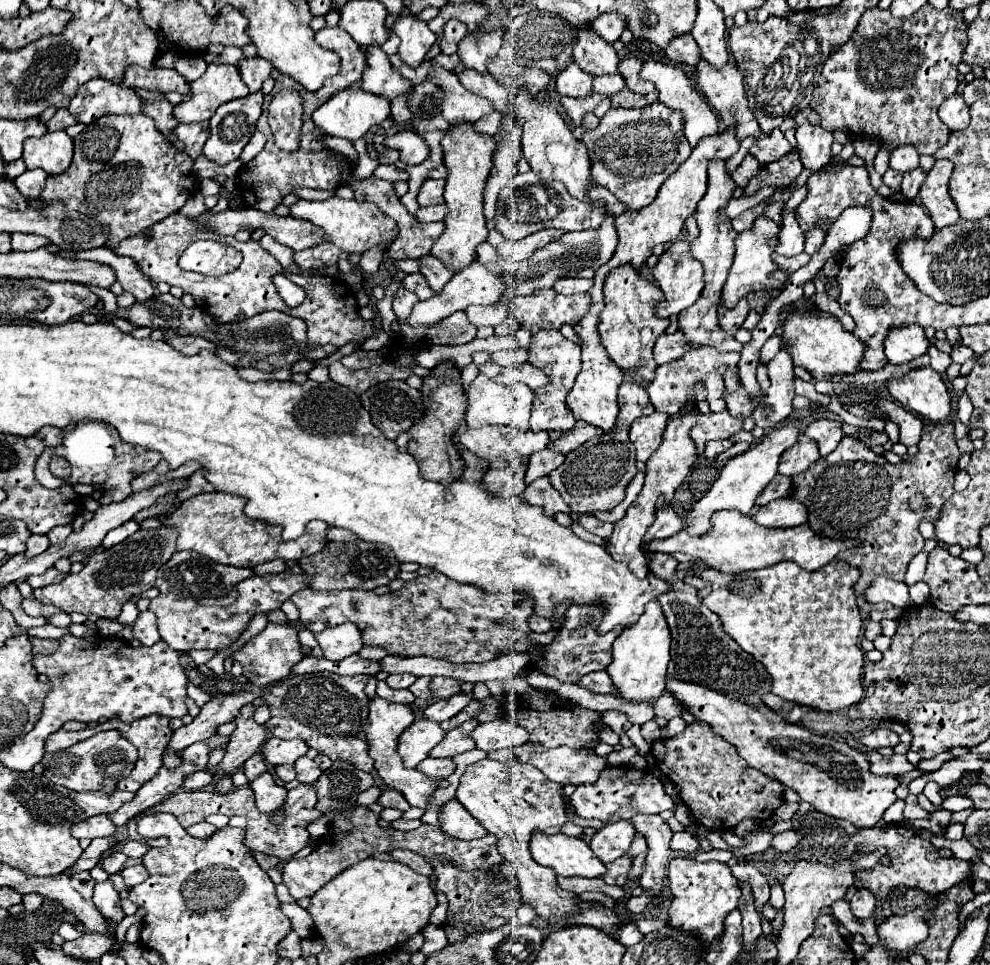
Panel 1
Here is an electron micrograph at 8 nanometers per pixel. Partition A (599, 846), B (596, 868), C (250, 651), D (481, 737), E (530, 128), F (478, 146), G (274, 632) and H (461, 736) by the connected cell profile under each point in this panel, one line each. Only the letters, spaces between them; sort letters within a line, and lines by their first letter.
A
B
C G
D
E
F
H

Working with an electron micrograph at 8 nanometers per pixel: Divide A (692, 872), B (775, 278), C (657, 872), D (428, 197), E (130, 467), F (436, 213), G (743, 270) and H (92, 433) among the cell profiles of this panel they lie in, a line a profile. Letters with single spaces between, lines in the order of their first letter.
A
B G
C
D
E H
F

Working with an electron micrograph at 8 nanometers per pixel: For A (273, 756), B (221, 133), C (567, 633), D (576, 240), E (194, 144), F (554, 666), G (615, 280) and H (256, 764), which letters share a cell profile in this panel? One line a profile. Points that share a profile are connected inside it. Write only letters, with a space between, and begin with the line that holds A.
A
B
C F
D
E
G
H

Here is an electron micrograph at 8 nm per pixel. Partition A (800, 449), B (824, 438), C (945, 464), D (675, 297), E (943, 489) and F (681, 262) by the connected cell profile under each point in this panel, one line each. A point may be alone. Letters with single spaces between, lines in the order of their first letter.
A
B
C E
D F

